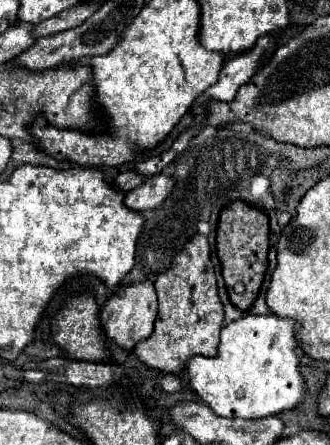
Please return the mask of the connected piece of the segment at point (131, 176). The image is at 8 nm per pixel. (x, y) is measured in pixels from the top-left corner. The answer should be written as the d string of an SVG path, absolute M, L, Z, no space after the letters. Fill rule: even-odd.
M124 171L124 173L120 173L118 177L116 177L116 187L122 187L124 191L130 191L130 187L134 189L134 185L138 185L138 183L142 183L144 179L148 179L146 175L140 175L140 173L136 173L136 171Z

